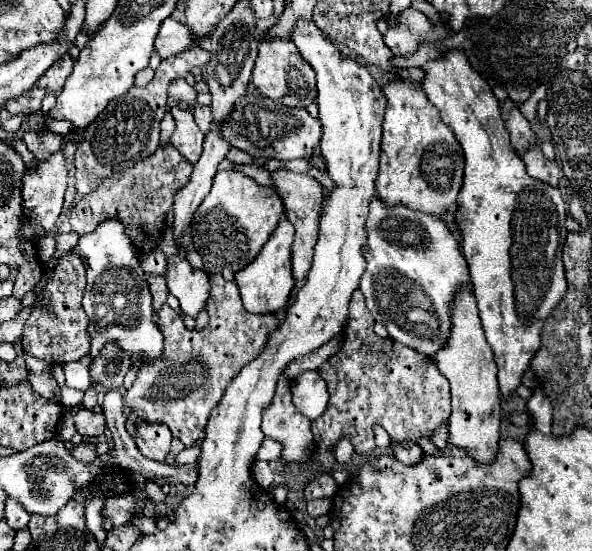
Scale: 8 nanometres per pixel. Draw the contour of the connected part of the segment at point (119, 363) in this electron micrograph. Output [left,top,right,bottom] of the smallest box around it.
[90,340,132,390]

